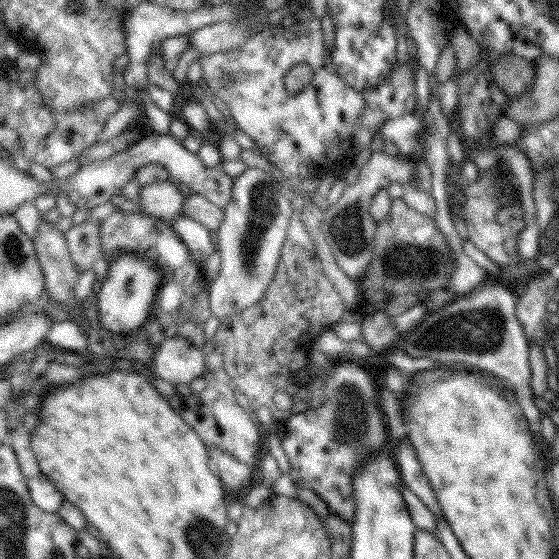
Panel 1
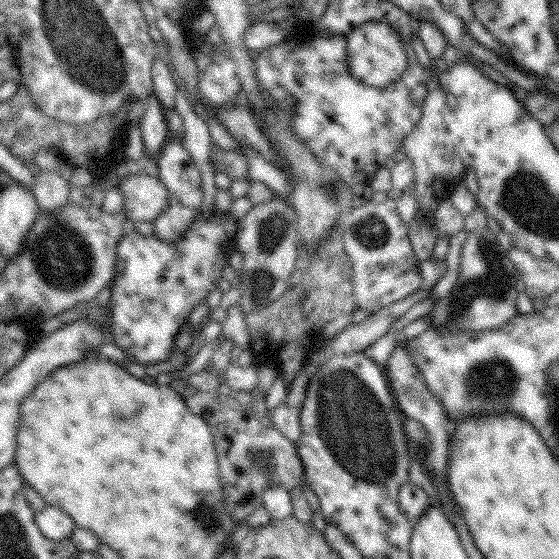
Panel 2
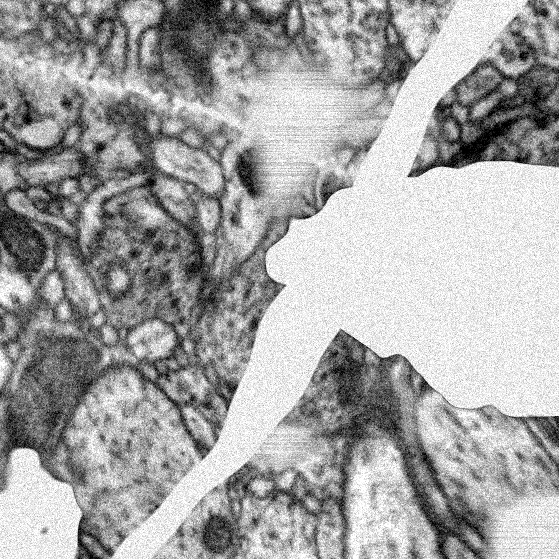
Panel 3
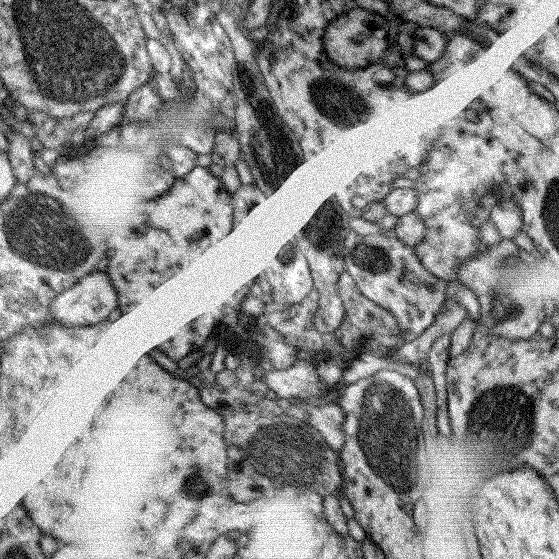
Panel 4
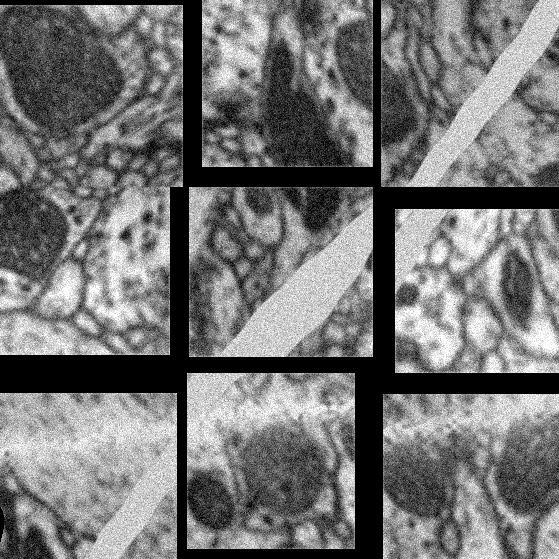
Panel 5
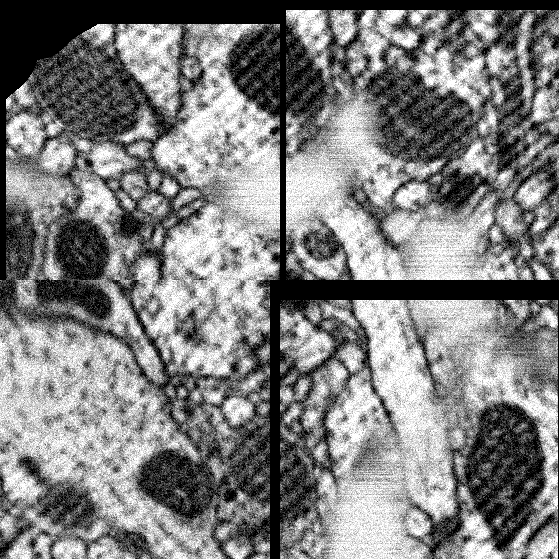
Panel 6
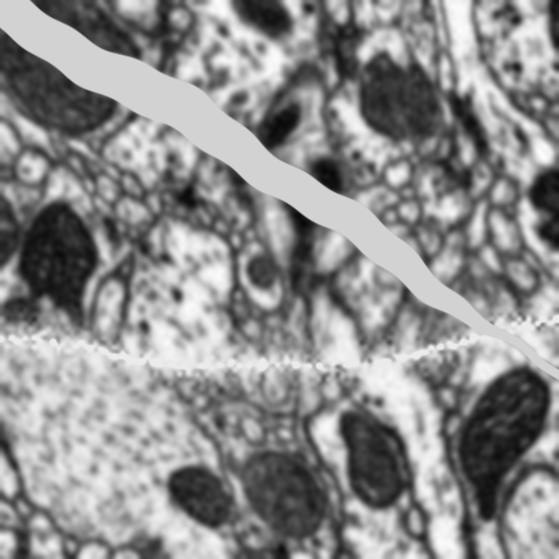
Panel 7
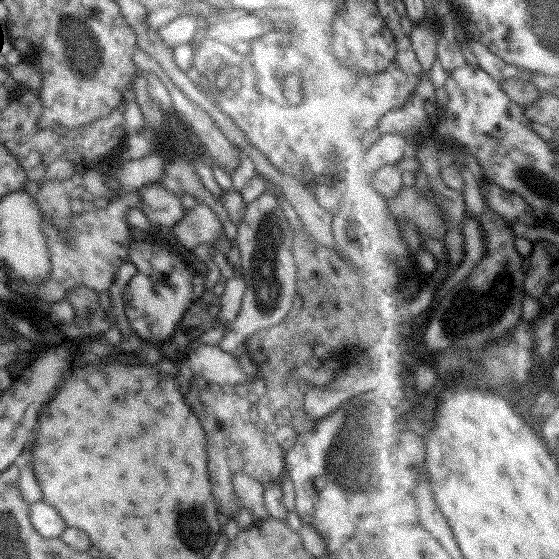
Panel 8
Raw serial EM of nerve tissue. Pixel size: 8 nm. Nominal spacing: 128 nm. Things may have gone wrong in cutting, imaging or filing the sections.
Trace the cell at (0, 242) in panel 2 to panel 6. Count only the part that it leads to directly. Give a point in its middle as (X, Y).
(58, 159)

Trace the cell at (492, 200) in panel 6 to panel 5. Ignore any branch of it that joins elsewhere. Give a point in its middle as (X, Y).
(483, 325)

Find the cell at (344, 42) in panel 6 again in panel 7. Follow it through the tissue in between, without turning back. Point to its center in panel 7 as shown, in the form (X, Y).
(337, 2)

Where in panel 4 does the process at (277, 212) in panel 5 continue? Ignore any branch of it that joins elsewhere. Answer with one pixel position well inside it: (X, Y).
(282, 257)

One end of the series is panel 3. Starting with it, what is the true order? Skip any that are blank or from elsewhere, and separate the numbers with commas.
3, 1, 8, 2, 4, 5, 7, 6

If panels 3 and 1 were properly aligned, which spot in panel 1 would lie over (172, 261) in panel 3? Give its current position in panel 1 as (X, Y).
(177, 273)

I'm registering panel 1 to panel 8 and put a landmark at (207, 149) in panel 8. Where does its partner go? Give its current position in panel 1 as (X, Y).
(206, 135)

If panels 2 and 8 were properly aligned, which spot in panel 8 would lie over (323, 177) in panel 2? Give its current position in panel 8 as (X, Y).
(306, 181)

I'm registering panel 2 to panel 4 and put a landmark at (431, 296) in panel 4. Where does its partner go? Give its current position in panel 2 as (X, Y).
(408, 272)

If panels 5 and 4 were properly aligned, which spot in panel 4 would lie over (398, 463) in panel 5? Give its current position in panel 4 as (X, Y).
(382, 435)

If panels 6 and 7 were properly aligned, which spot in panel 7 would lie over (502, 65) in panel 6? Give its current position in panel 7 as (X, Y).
(463, 32)

